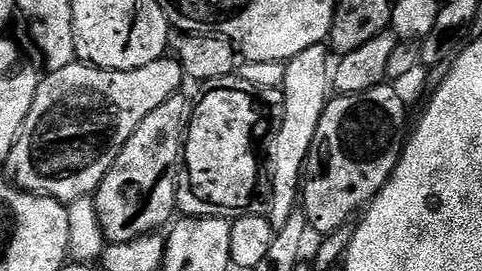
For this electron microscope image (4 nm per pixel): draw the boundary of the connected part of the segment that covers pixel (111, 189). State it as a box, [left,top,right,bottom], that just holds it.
[97,92,195,243]

